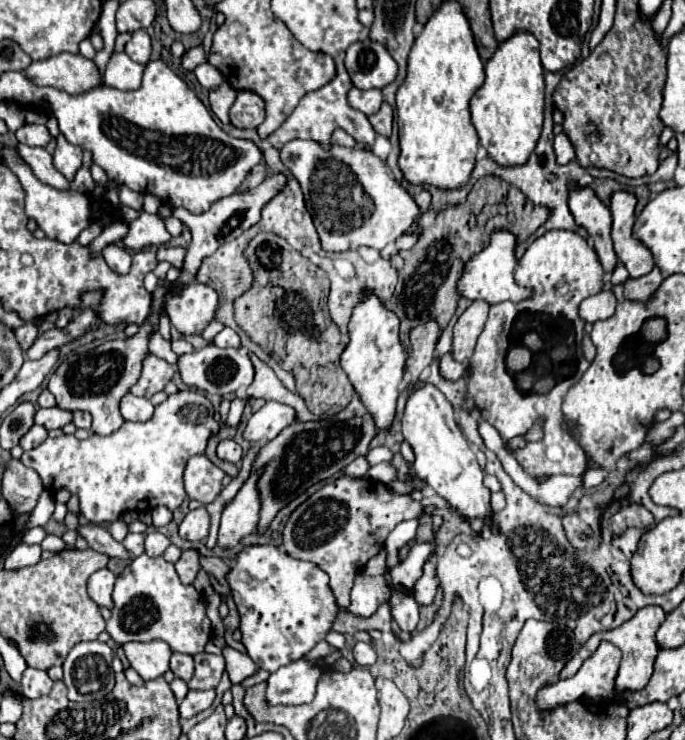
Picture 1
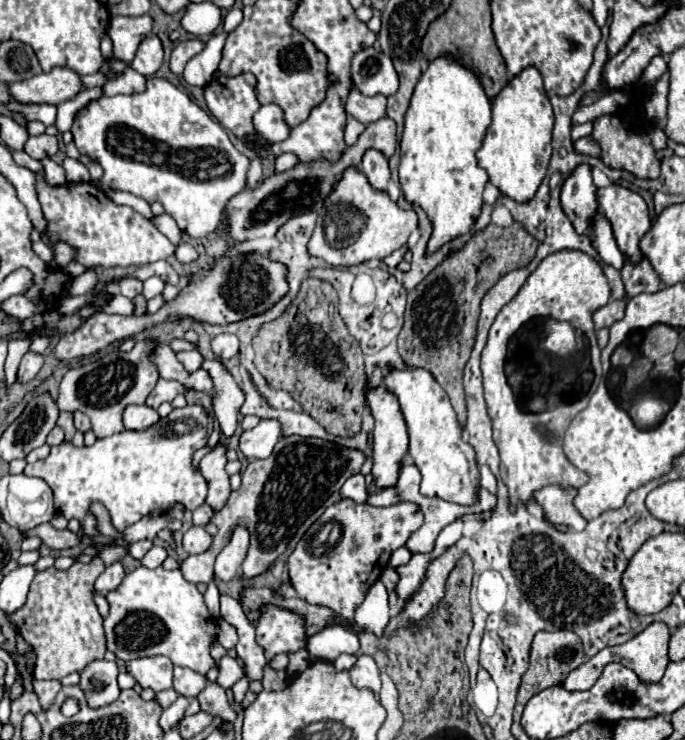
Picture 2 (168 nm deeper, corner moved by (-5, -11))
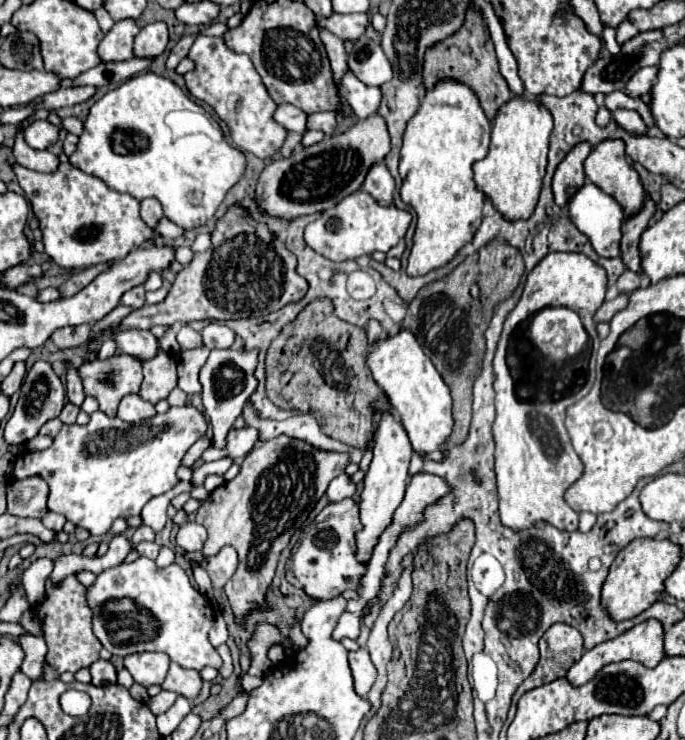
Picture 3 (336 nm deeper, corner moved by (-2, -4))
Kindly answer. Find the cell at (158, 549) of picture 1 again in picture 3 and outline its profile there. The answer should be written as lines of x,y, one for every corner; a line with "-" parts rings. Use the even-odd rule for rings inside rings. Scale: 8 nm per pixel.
141,542
141,544
137,544
135,546
135,550
141,554
141,556
145,556
145,558
151,558
151,560
155,560
157,558
157,554
159,554
159,544
155,544
155,542

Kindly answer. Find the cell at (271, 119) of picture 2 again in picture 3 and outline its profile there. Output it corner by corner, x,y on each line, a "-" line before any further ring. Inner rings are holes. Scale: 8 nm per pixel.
281,104
277,110
275,110
275,120
285,126
287,130
293,130
293,132
299,132
299,134
305,134
307,128
307,114
301,112
301,108
293,106
293,104

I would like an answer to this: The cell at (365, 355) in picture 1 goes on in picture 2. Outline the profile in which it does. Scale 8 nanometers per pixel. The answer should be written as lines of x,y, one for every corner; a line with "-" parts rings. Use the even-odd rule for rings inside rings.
370,383
366,385
366,403
372,411
374,417
374,467
372,467
372,475
374,475
374,483
378,487
392,487
398,481
398,473
400,473
400,459
408,449
408,433
406,433
406,421
402,417
400,405
396,395
392,395
384,385
378,387
370,387

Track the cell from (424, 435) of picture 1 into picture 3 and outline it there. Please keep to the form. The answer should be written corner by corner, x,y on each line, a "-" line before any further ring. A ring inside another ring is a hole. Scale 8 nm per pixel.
401,328
393,336
379,338
367,354
367,366
371,368
375,382
387,394
393,410
403,422
413,450
421,452
425,458
441,460
441,446
447,442
453,430
451,394
429,356
421,350
415,334
407,328

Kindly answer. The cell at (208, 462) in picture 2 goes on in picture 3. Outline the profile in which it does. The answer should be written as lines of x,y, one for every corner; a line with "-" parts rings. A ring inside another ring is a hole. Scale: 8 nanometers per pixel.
211,350
205,366
201,368
201,384
203,384
203,406
205,406
205,416
211,420
213,426
213,442
215,446
225,446
225,436
231,430
235,418
241,414
243,406
251,398
251,394
257,390
257,378
255,378
255,368
257,368
257,354
259,350

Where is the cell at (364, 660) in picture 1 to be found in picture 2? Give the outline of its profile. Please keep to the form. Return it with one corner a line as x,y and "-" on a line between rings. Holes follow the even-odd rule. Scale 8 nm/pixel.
360,655
358,657
358,661
350,669
350,677
352,677
352,683
358,689
368,687
374,693
380,691
380,669
378,669
376,661
370,655

